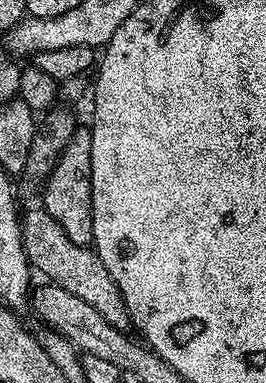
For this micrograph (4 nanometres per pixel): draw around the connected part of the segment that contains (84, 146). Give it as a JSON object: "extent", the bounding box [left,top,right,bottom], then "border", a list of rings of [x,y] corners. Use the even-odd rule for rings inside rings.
{"extent":[40,128,94,247],"border":[[[79,128],[68,140],[60,160],[52,168],[41,187],[40,206],[56,220],[73,244],[89,247],[94,241],[92,232],[92,136],[89,129]]]}

